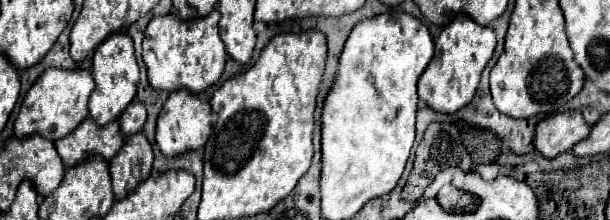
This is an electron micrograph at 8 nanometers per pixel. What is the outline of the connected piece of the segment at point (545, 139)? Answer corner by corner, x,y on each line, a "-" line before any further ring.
579,111
555,113
537,123
533,145
535,151
545,159
553,159
565,151
569,151
575,143
583,141
589,135
591,127
585,123

